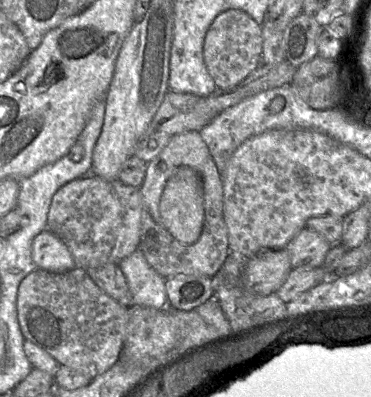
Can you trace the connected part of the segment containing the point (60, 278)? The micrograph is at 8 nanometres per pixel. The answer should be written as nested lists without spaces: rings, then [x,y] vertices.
[[[37,268],[19,284],[16,306],[24,339],[89,379],[110,369],[121,353],[128,308],[104,293],[82,268],[65,272]]]

